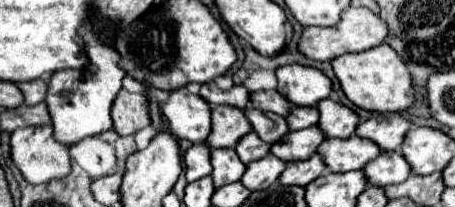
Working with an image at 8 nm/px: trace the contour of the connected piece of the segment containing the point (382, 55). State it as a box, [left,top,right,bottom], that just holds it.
[331,43,413,113]

